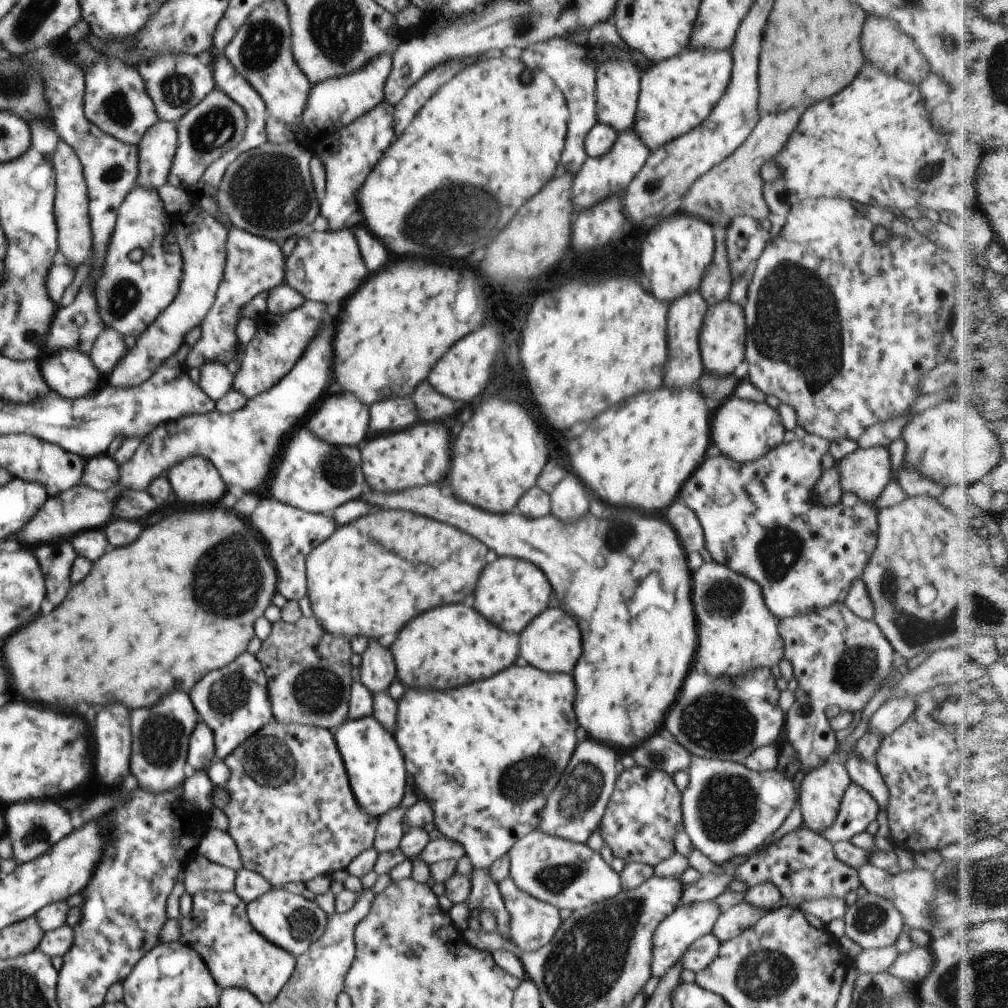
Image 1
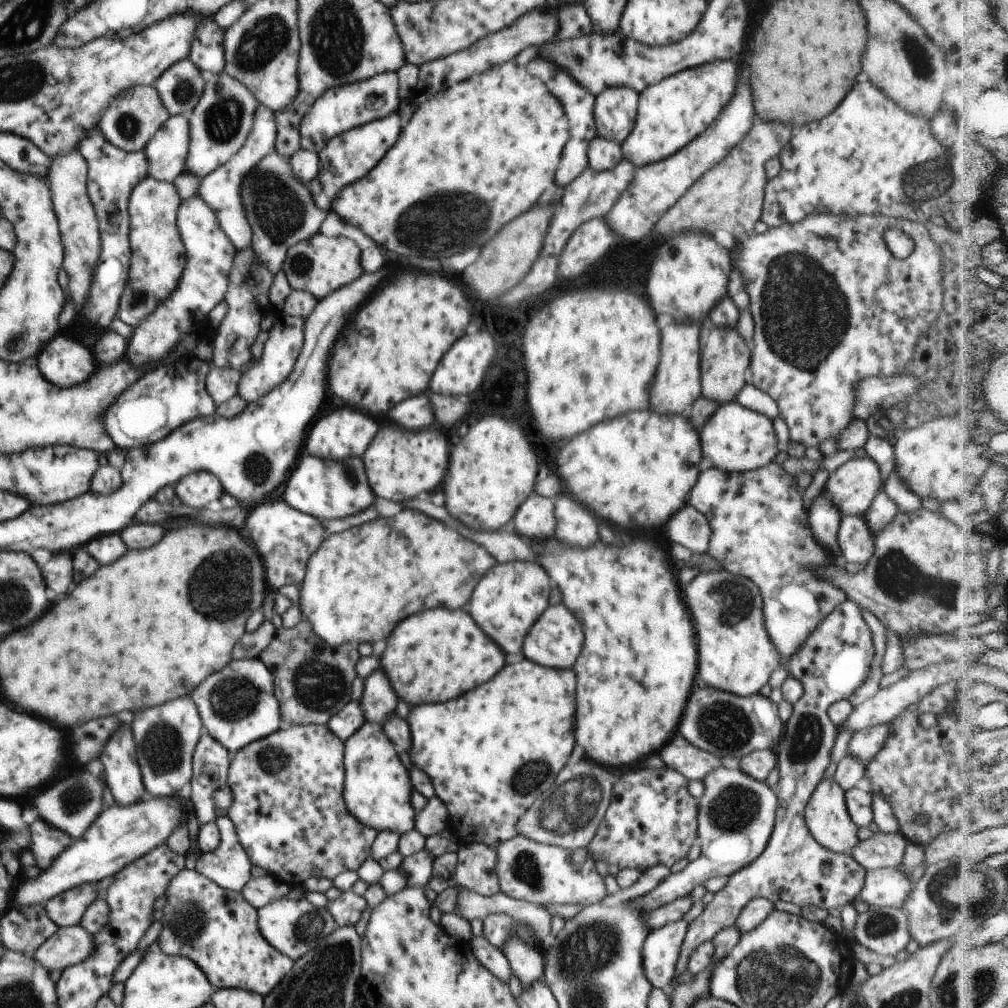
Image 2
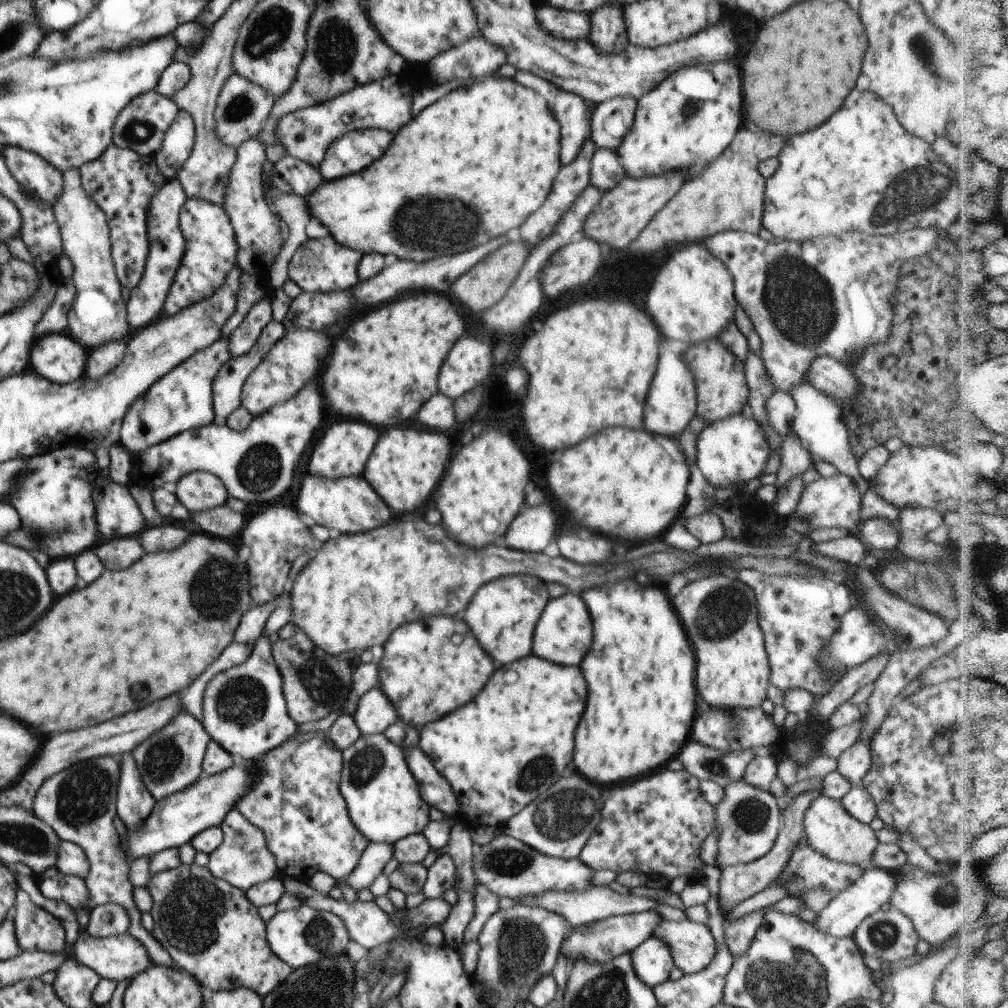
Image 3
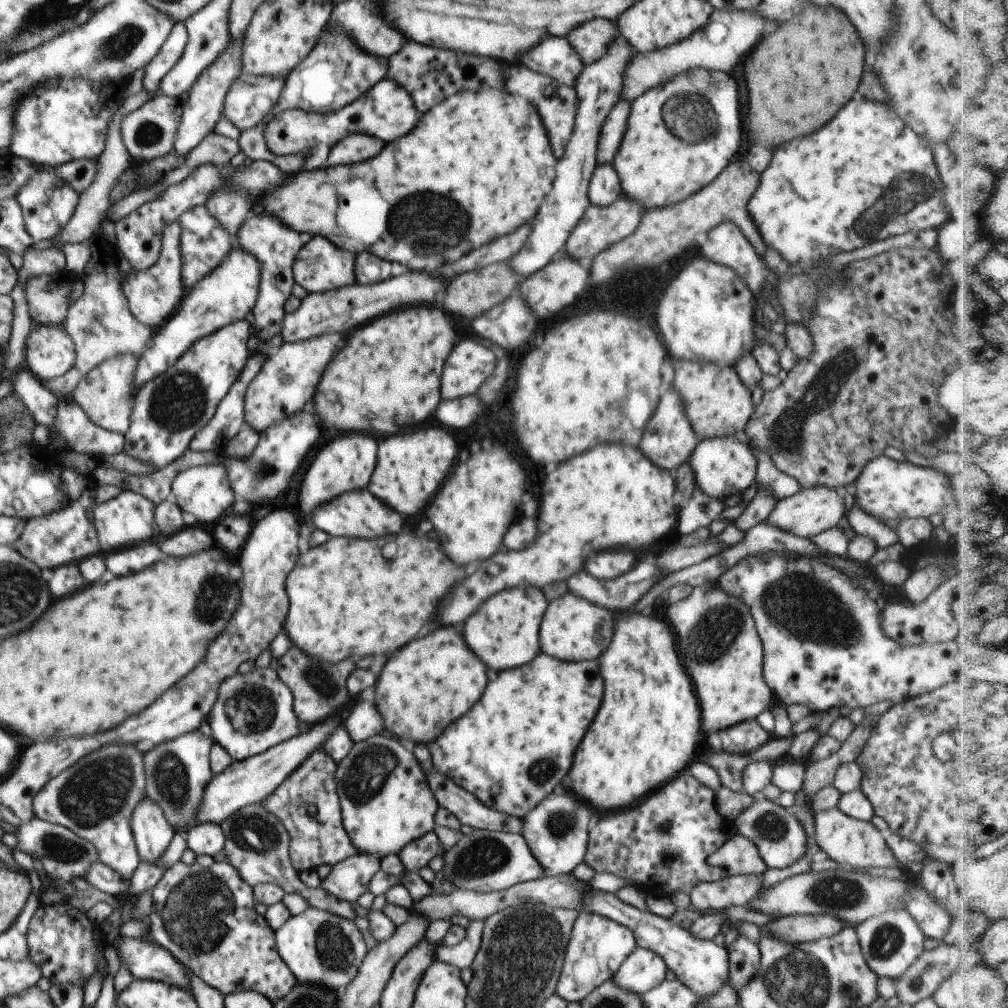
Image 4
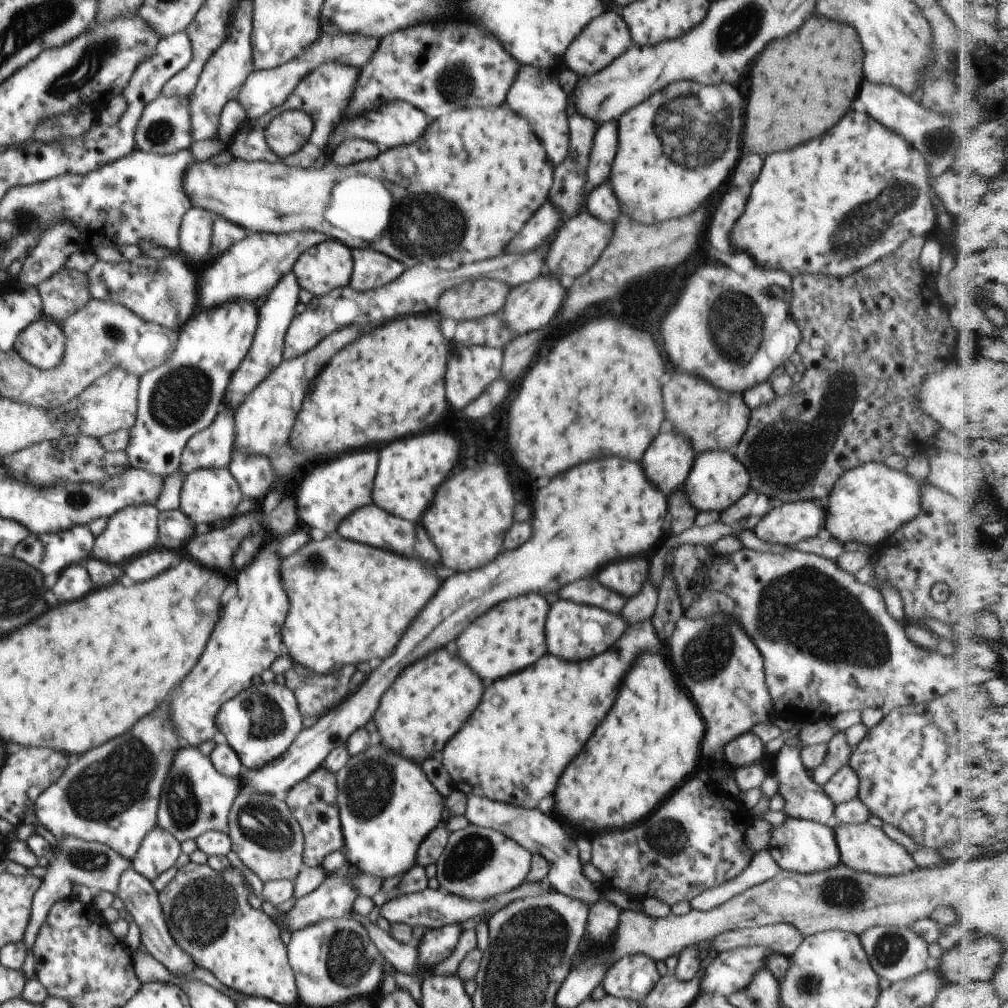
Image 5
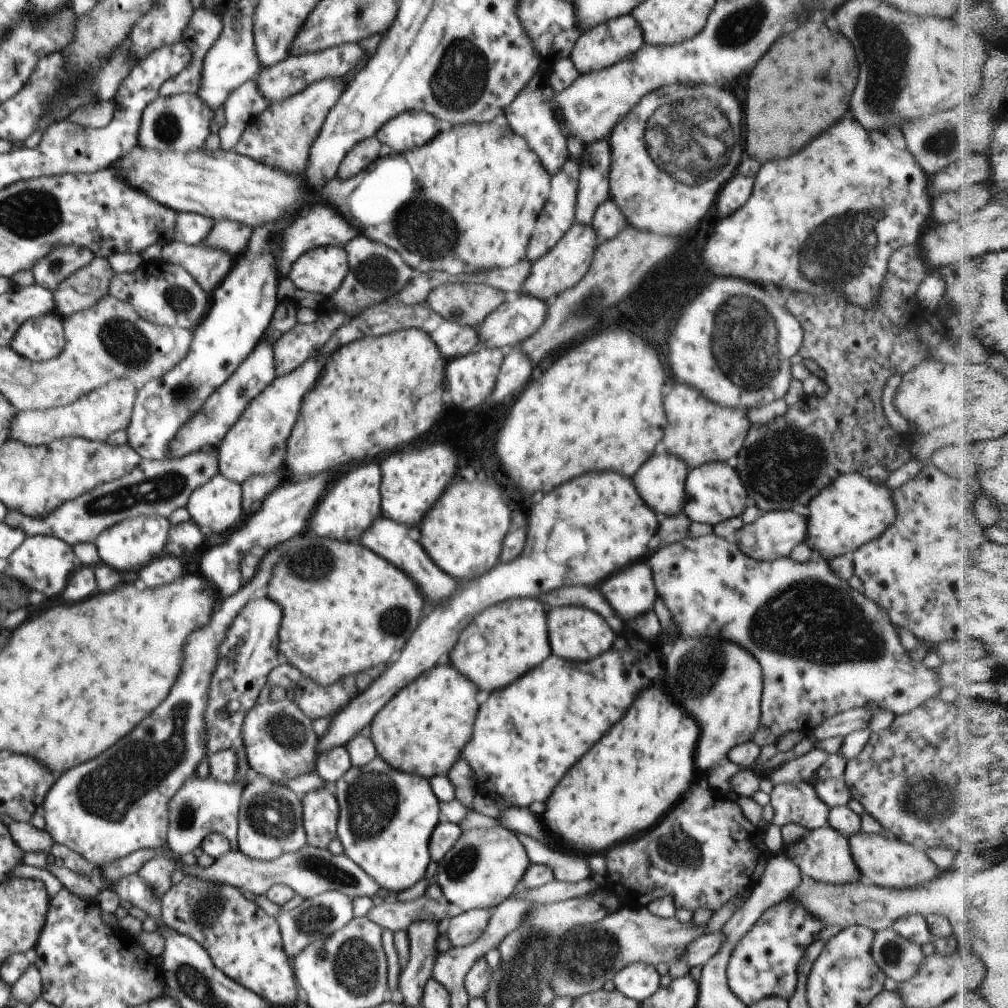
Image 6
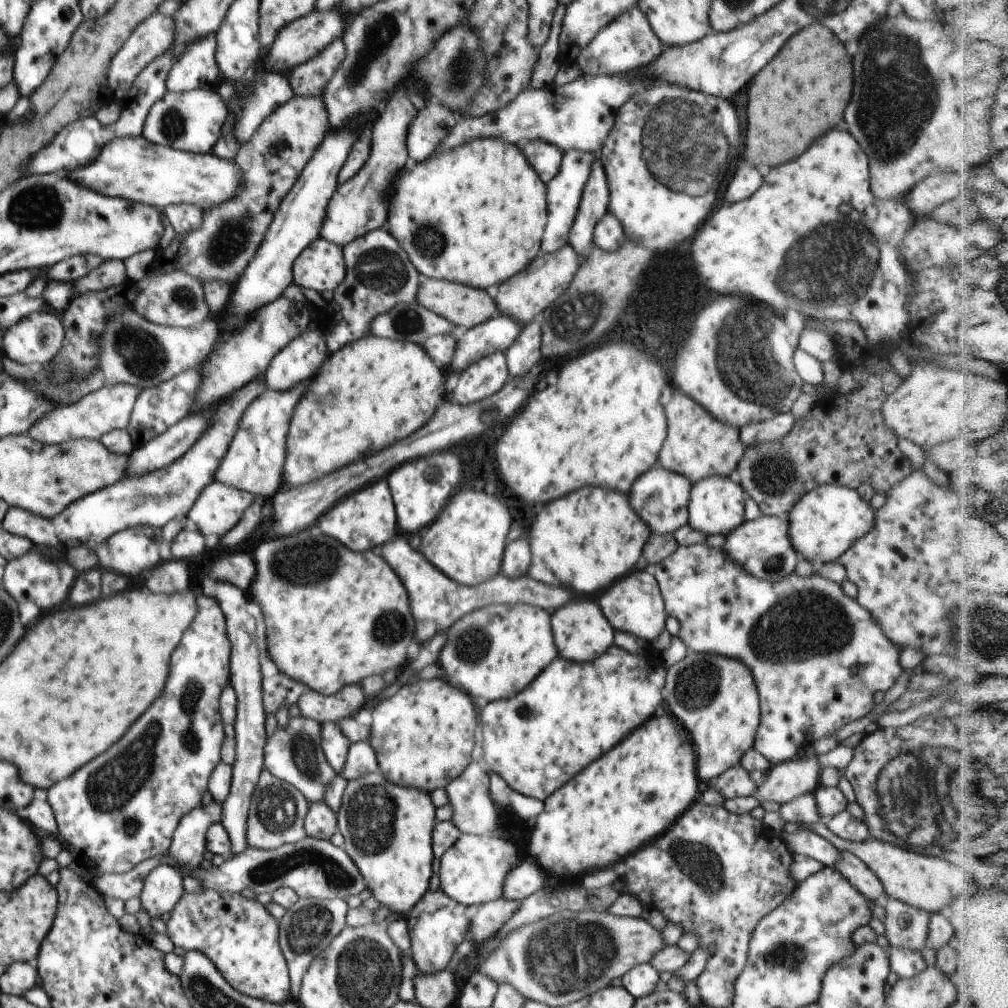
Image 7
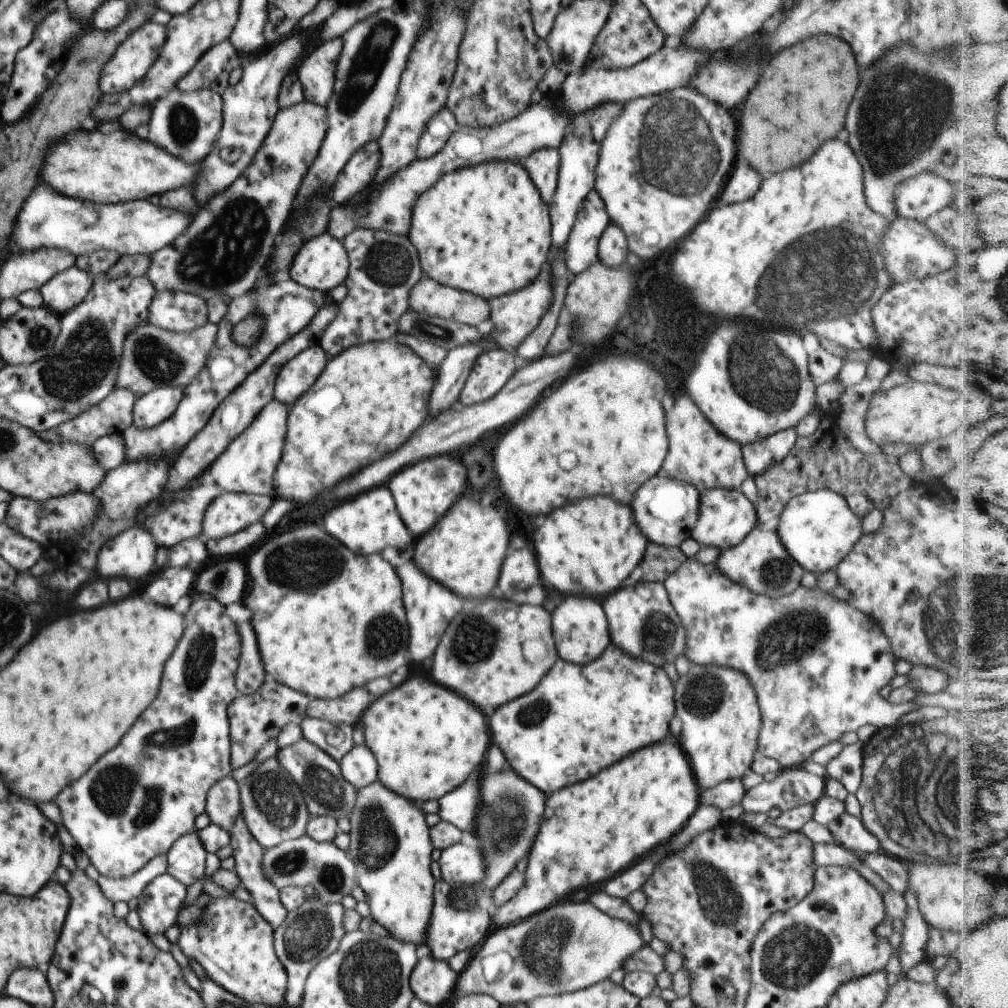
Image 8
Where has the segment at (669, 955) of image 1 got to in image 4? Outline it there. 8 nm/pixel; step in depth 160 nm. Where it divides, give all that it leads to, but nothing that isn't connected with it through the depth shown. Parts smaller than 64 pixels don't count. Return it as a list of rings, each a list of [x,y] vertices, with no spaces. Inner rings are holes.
[[[636,946],[614,973],[613,983],[622,990],[641,995],[660,986],[668,969],[658,953]]]

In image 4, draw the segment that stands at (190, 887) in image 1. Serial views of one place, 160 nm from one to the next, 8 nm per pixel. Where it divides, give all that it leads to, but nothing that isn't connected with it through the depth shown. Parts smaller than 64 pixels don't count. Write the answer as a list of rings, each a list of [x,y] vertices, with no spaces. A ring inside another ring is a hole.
[[[263,803],[243,806],[219,825],[225,834],[225,845],[222,851],[228,857],[231,866],[239,872],[242,880],[252,888],[264,883],[277,884],[285,893],[302,895],[309,902],[310,907],[334,913],[337,917],[354,923],[357,914],[351,902],[336,898],[326,889],[310,888],[301,881],[299,872],[294,868],[289,857],[291,836],[282,821],[277,819],[275,814],[269,813]]]

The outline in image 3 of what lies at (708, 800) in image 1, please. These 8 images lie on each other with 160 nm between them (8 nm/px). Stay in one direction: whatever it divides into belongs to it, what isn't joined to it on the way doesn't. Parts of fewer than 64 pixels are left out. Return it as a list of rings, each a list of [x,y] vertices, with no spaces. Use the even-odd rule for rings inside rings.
[[[743,779],[732,781],[724,788],[724,798],[714,807],[715,829],[720,831],[716,859],[720,870],[730,865],[746,864],[768,854],[778,838],[783,814],[772,793],[750,786]],[[608,885],[586,887],[581,891],[546,891],[541,895],[526,895],[516,900],[518,906],[542,907],[550,912],[561,914],[572,926],[582,926],[592,921],[610,918],[611,916],[627,915],[650,911],[659,902],[654,902],[645,897],[636,895],[622,895]]]

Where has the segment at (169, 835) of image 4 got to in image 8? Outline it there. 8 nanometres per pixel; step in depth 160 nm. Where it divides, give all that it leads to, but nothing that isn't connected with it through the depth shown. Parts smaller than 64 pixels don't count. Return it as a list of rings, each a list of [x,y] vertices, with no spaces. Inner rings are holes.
[[[167,872],[153,878],[137,896],[139,909],[138,914],[141,918],[141,928],[148,936],[164,935],[170,926],[177,924],[179,912],[183,907],[186,898],[186,887],[176,878]]]

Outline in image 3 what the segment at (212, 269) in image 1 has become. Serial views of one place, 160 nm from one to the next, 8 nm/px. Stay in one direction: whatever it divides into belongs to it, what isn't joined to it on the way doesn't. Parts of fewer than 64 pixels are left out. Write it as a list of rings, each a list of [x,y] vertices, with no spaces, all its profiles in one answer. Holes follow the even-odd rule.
[[[188,198],[181,207],[179,225],[185,238],[185,253],[167,294],[160,321],[212,296],[222,286],[226,274],[237,264],[238,247],[235,232],[224,209],[205,200]]]

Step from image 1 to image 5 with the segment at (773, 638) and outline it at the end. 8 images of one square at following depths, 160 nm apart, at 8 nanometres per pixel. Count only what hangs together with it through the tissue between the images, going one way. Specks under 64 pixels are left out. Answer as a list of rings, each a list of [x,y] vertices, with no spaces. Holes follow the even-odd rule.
[[[683,614],[682,618],[678,620],[675,631],[672,635],[672,640],[670,640],[670,660],[672,660],[672,666],[674,666],[674,674],[676,674],[678,682],[680,682],[680,684],[682,684],[682,686],[690,692],[690,696],[692,696],[692,700],[696,702],[696,706],[698,706],[698,710],[700,710],[700,714],[702,714],[703,721],[705,722],[706,730],[702,739],[702,747],[700,750],[703,757],[702,764],[704,764],[704,766],[713,764],[714,753],[716,750],[720,750],[720,746],[725,747],[730,741],[738,738],[741,734],[751,732],[752,727],[755,724],[772,720],[771,710],[773,702],[765,683],[765,670],[763,667],[762,655],[760,654],[758,648],[756,648],[754,641],[747,635],[745,630],[740,628],[740,624],[738,624],[736,620],[737,619],[731,617],[729,614],[717,614],[696,620],[690,619]]]

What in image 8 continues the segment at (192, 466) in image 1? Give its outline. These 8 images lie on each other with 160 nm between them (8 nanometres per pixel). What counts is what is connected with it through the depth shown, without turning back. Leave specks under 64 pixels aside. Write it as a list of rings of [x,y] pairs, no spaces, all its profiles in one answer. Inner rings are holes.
[[[227,493],[218,495],[203,516],[202,538],[223,539],[235,535],[251,524],[261,522],[274,498],[256,493]]]

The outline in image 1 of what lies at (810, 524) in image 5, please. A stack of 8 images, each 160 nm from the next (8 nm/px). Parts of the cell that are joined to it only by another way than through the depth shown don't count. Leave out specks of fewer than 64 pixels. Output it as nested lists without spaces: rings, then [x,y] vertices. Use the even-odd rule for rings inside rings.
[[[886,447],[858,448],[838,461],[838,470],[843,492],[855,494],[868,504],[874,504],[888,483],[893,480],[890,453]]]

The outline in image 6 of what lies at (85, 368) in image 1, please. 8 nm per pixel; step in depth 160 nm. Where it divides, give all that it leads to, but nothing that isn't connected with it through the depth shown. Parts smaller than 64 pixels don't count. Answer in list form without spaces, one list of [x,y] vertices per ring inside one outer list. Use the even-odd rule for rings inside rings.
[[[56,312],[31,318],[20,325],[9,345],[14,352],[35,363],[53,359],[65,345],[63,318]]]

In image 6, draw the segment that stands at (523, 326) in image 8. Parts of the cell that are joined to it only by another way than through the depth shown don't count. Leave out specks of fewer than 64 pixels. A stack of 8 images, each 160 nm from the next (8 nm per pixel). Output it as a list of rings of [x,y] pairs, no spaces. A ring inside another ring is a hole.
[[[575,222],[570,230],[543,257],[531,263],[528,276],[522,283],[520,293],[550,302],[559,294],[570,290],[588,272],[595,248],[599,243],[597,234],[590,225],[579,225]]]

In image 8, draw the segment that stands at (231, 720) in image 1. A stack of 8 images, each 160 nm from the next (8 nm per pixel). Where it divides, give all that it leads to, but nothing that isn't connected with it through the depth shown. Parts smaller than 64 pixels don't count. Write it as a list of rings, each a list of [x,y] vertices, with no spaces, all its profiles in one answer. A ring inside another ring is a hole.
[[[303,738],[291,746],[279,749],[276,758],[301,788],[312,817],[327,816],[337,822],[343,818],[350,820],[358,789],[342,776],[339,763],[327,752]]]

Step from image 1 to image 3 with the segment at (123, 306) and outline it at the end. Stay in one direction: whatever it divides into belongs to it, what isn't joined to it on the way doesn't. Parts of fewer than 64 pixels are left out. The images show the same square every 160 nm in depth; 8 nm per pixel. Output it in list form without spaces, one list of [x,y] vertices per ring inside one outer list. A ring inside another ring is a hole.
[[[178,178],[168,180],[152,197],[147,216],[147,237],[149,253],[145,271],[136,288],[130,293],[126,303],[127,321],[132,328],[144,328],[159,320],[163,306],[171,289],[171,284],[177,276],[182,257],[185,253],[185,238],[179,225],[181,206],[184,206],[187,196]]]

